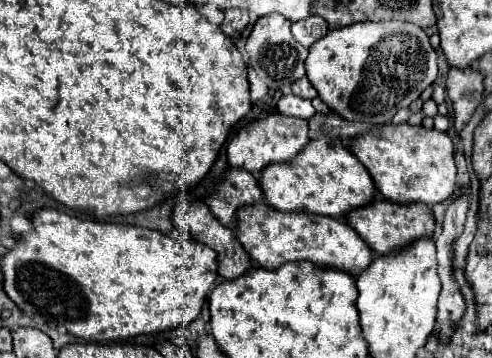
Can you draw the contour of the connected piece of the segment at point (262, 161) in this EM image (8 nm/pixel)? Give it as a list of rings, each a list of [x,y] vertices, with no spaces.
[[[268,113],[264,117],[258,117],[254,121],[250,121],[248,125],[240,127],[228,141],[226,147],[226,155],[228,155],[228,163],[232,167],[242,167],[250,173],[254,173],[256,177],[260,175],[260,171],[276,161],[286,161],[290,157],[294,157],[298,151],[302,151],[302,147],[306,145],[306,141],[310,139],[310,129],[308,123],[300,117],[284,117],[280,113]]]

